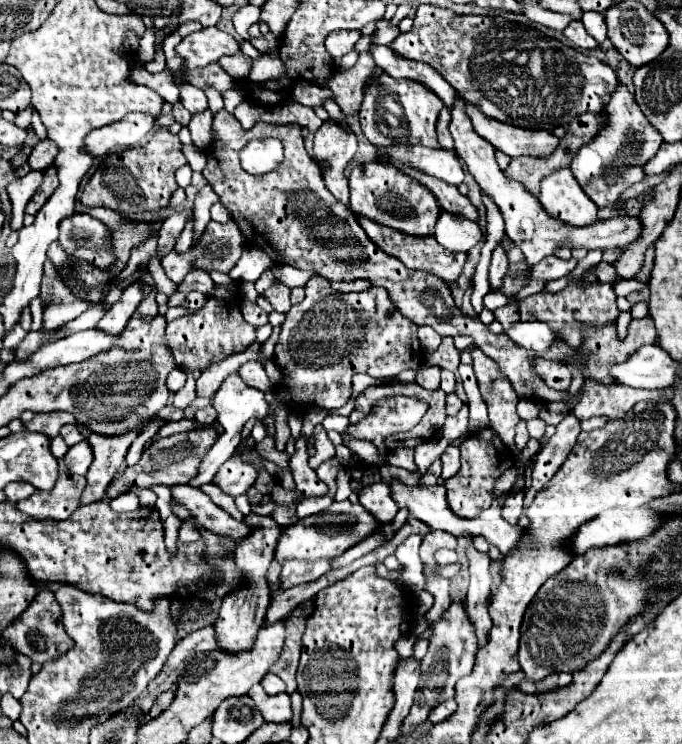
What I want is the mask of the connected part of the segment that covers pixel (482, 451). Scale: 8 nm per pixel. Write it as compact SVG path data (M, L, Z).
M491 427L469 435L461 443L461 469L455 477L445 481L449 507L453 509L453 513L457 513L459 517L475 517L479 511L491 507L493 487L495 487L497 477L489 475L489 467L501 471L501 459L503 457L511 457L511 453L509 453L509 449L505 449L505 445L501 443L501 439L497 437L497 433Z

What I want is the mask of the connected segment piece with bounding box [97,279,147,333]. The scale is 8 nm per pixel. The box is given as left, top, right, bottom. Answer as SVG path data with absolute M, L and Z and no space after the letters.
M137 279L133 281L133 285L129 285L121 299L105 313L105 317L97 323L99 329L105 329L107 333L121 333L127 325L127 321L131 319L131 315L137 311L137 305L139 301L143 299L143 287L147 283L143 279Z

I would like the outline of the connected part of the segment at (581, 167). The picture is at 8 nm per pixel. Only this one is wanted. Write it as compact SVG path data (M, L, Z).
M619 85L615 89L613 99L605 107L605 115L609 117L609 125L601 129L601 137L581 147L571 163L571 171L577 183L597 207L615 203L627 187L641 181L641 167L645 165L645 161L649 161L649 157L657 153L663 143L663 137L657 133L657 129L649 125L643 111L635 103L635 97L627 91L625 85Z

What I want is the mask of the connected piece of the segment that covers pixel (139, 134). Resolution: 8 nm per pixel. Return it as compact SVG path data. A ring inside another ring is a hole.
M129 113L121 121L89 133L87 141L89 147L93 147L93 153L97 153L97 157L103 157L113 147L135 147L149 135L153 125L153 117L143 113Z

